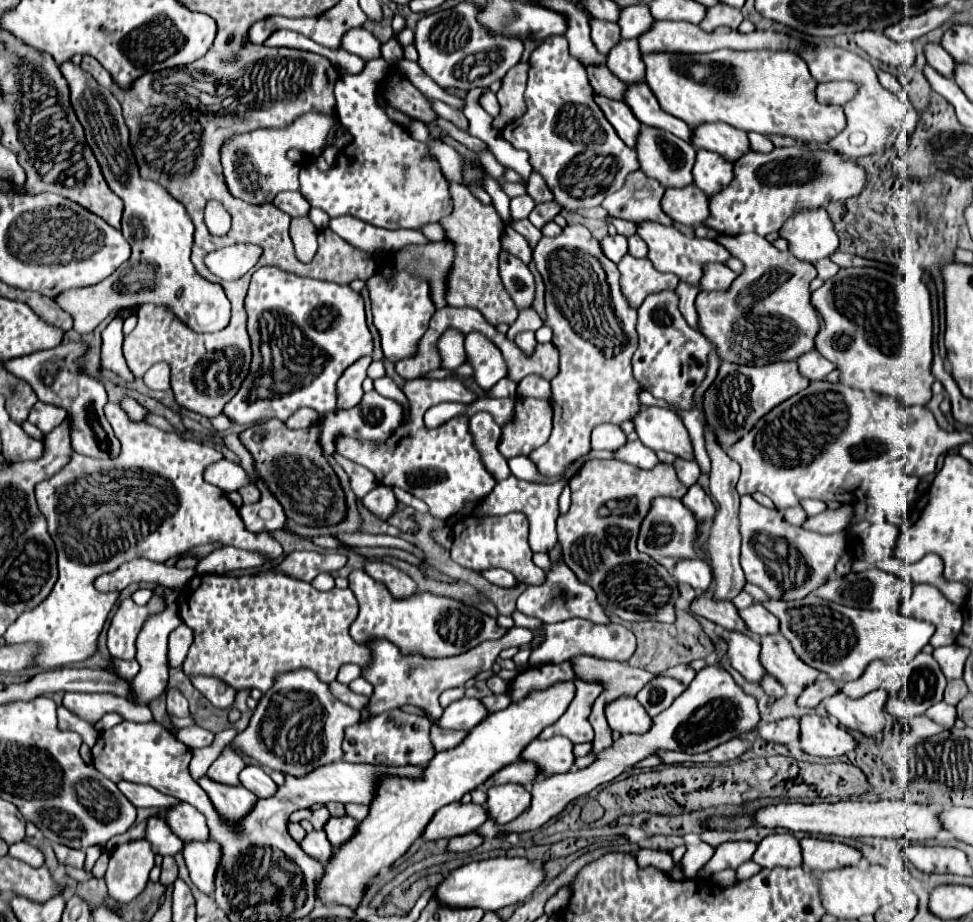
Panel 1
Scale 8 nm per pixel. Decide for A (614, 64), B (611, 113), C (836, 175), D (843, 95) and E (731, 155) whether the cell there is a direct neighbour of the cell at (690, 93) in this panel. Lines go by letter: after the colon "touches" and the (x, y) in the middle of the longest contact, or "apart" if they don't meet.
A: touches (645, 67)
B: apart
C: touches (814, 145)
D: touches (823, 102)
E: touches (723, 122)

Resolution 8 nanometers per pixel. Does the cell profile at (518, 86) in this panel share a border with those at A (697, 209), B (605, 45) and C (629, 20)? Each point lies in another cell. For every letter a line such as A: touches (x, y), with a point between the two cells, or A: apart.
A: apart
B: apart
C: apart

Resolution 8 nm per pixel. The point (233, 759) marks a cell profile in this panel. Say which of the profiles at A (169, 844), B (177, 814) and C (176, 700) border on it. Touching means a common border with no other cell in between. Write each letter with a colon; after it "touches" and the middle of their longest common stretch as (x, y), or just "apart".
A: apart
B: apart
C: apart

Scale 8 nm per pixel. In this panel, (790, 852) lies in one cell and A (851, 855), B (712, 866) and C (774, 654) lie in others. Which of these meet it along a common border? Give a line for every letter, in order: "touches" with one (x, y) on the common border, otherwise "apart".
A: touches (801, 852)
B: touches (753, 852)
C: apart

